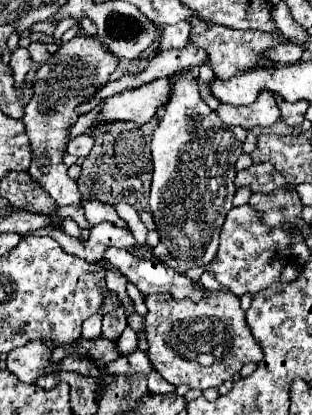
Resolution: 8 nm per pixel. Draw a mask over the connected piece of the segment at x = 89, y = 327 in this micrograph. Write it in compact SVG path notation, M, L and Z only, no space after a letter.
M100 308L94 315L84 321L82 324L83 338L96 339L101 336L102 317L102 308Z

